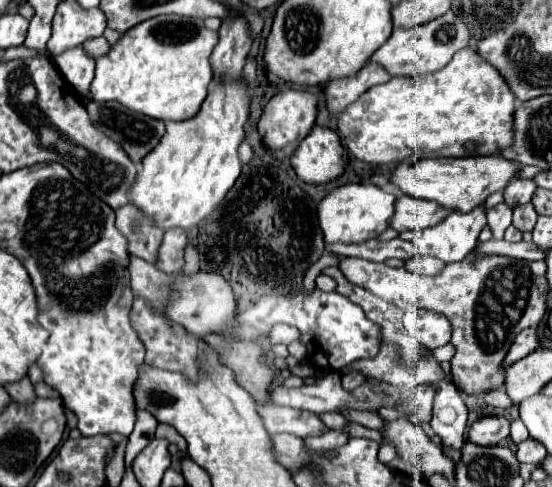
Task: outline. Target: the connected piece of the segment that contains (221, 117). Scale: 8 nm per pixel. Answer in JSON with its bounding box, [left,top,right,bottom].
[128,82,248,230]

